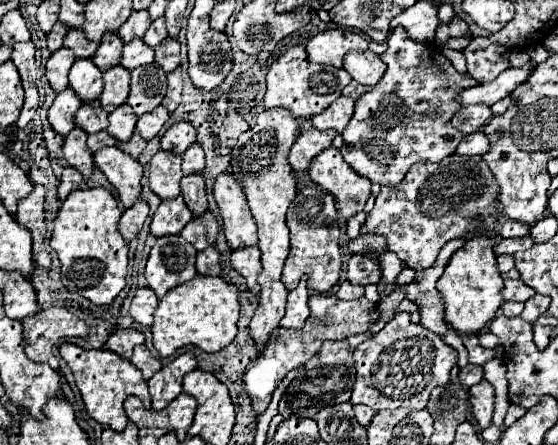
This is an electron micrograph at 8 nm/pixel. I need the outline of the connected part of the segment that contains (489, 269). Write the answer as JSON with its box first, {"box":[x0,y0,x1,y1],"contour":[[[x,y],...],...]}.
{"box":[437,235,505,335],"contour":[[[479,235],[469,239],[463,249],[455,251],[437,283],[437,289],[445,307],[445,323],[451,325],[459,335],[477,335],[489,321],[495,319],[497,309],[505,303],[501,297],[503,279],[497,269],[493,241],[487,235]]]}

